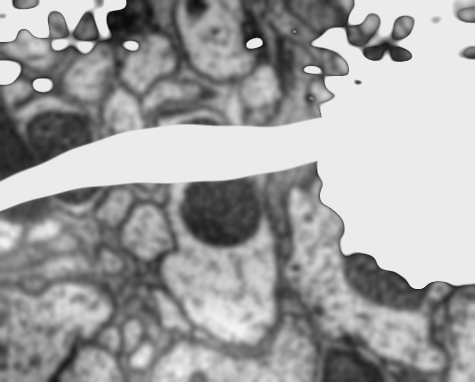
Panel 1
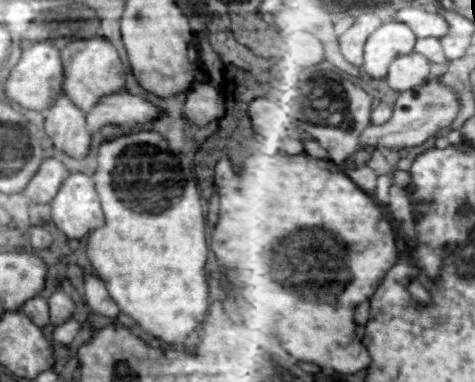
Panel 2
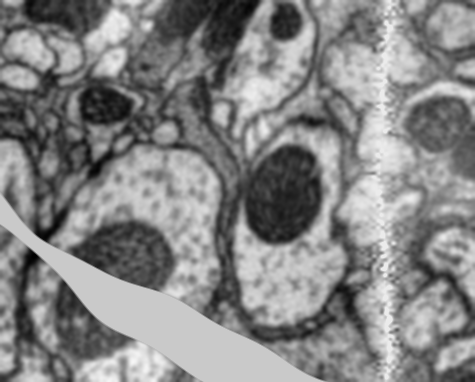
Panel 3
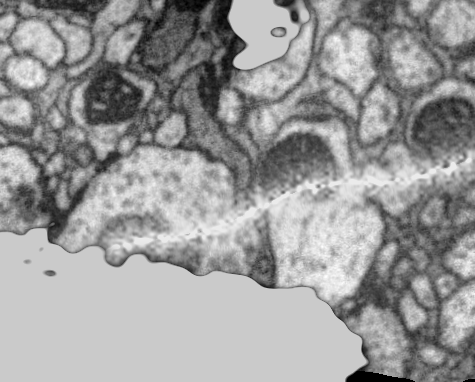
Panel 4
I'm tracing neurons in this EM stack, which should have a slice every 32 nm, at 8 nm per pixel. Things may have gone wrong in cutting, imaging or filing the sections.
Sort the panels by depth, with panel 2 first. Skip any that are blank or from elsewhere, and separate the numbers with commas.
2, 1, 4, 3

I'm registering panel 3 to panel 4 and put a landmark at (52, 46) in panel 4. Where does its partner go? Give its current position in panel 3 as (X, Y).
(45, 57)

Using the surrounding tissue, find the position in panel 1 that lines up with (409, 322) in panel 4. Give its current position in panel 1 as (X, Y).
(145, 363)

